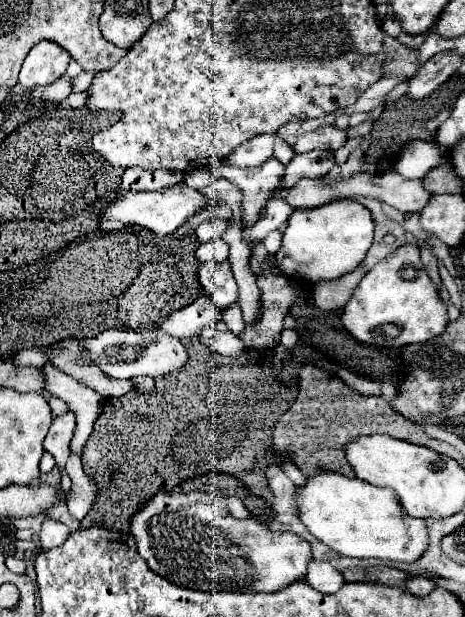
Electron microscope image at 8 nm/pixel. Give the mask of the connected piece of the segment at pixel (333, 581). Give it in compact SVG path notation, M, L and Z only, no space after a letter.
M313 561L309 565L309 571L305 575L305 581L313 589L317 589L319 593L327 593L327 595L339 591L345 585L345 579L343 579L343 573L341 571L337 571L329 563L317 563L317 561Z

